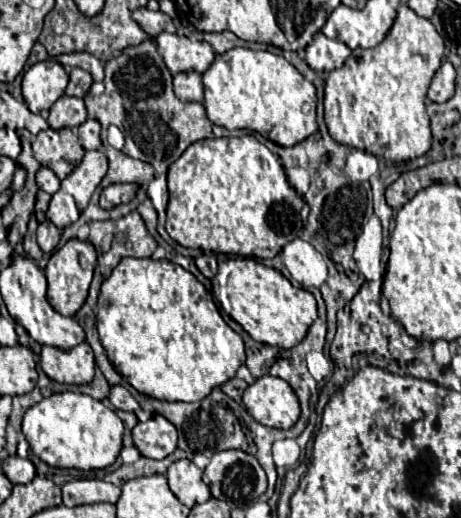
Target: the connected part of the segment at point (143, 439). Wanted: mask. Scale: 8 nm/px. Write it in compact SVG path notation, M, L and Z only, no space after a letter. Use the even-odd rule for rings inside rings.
M152 416L132 430L132 438L142 456L162 460L176 450L176 428L164 416Z

